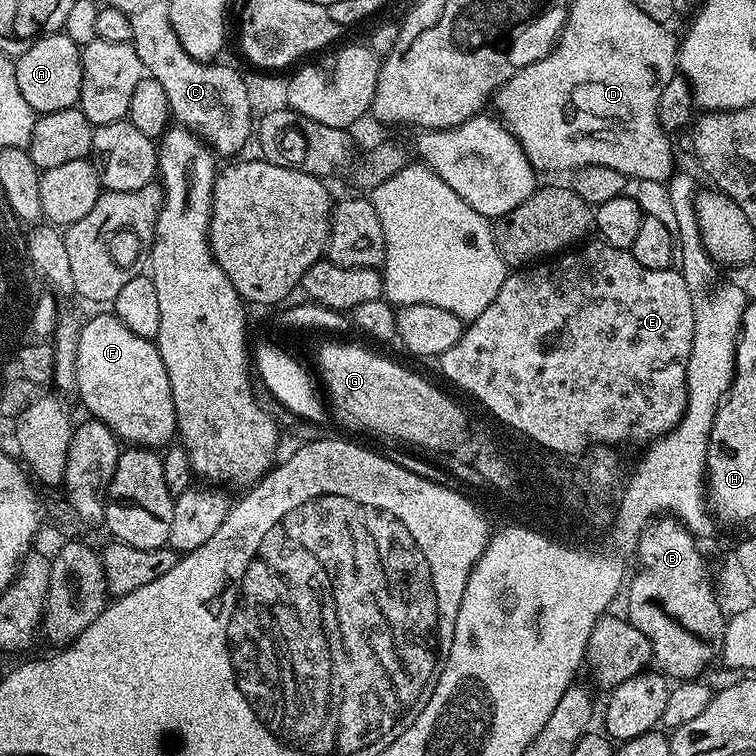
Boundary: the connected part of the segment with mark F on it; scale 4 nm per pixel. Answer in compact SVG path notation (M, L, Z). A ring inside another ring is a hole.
M114 314L92 316L80 325L76 392L81 402L88 407L87 415L110 426L116 439L121 442L138 448L160 450L177 439L174 398L170 390L168 371L162 362L160 352L153 341L134 334L134 330L126 330L126 326L122 326L122 322Z

